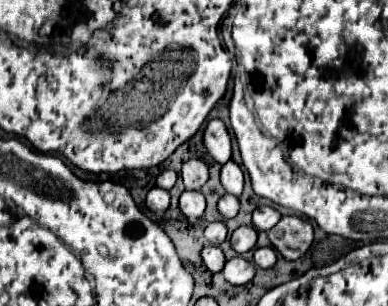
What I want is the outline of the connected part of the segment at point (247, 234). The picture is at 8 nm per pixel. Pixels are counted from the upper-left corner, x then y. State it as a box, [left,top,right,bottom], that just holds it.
[231,227,257,253]

